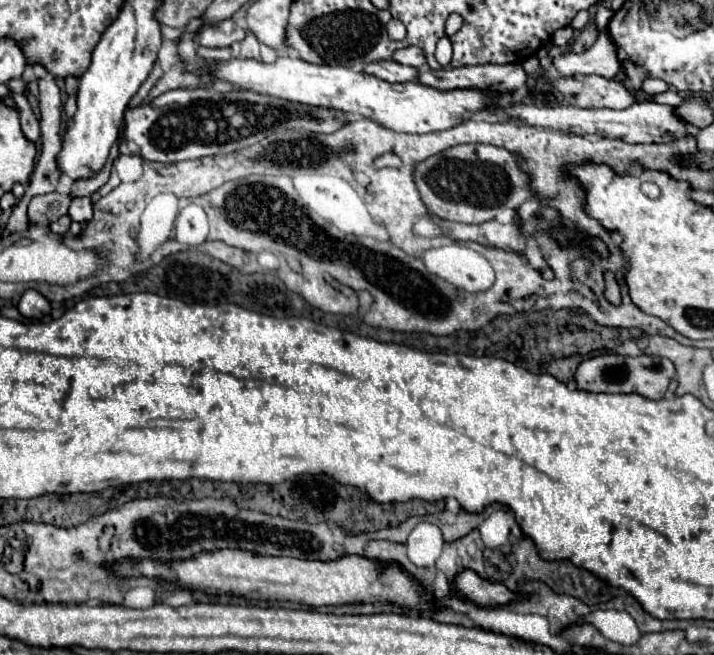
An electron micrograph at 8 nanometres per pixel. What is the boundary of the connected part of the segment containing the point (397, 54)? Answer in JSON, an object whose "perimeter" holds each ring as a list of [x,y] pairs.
{"perimeter":[[[402,47],[392,53],[392,61],[402,63],[402,65],[410,65],[410,67],[422,67],[426,63],[426,57],[420,47]]]}

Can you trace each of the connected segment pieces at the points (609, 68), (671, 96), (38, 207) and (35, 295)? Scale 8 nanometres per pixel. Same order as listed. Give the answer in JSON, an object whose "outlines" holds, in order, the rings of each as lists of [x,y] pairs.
{"outlines":[[[[608,29],[598,33],[596,43],[584,53],[564,53],[552,59],[552,65],[562,75],[602,75],[614,77],[620,69],[620,61],[616,59],[616,47],[612,47],[612,39],[608,39]]],[[[664,91],[664,93],[656,93],[656,95],[648,95],[650,97],[650,101],[656,101],[656,103],[660,103],[660,105],[670,105],[670,107],[676,107],[676,105],[680,105],[684,99],[682,99],[682,95],[678,93],[678,91]]],[[[54,191],[46,195],[36,195],[28,205],[28,219],[34,225],[50,225],[68,213],[70,201],[70,193]]],[[[28,289],[28,291],[24,291],[24,295],[18,303],[18,311],[28,319],[40,319],[40,317],[50,315],[50,303],[36,289]]]]}

